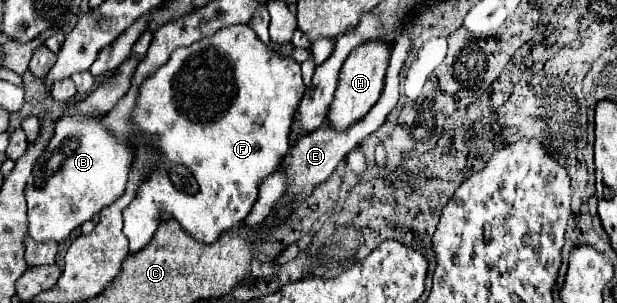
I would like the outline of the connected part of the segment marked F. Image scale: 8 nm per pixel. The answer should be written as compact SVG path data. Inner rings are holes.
M248 25L224 27L212 37L176 49L170 61L142 83L132 121L142 135L156 141L168 161L186 165L192 171L198 181L198 193L194 197L178 197L178 189L168 179L168 167L156 167L154 175L138 189L136 199L124 209L124 235L130 241L130 253L144 249L160 223L170 217L200 243L214 243L220 233L238 227L258 197L260 181L274 173L280 157L288 151L292 115L304 91L300 63L274 53Z

